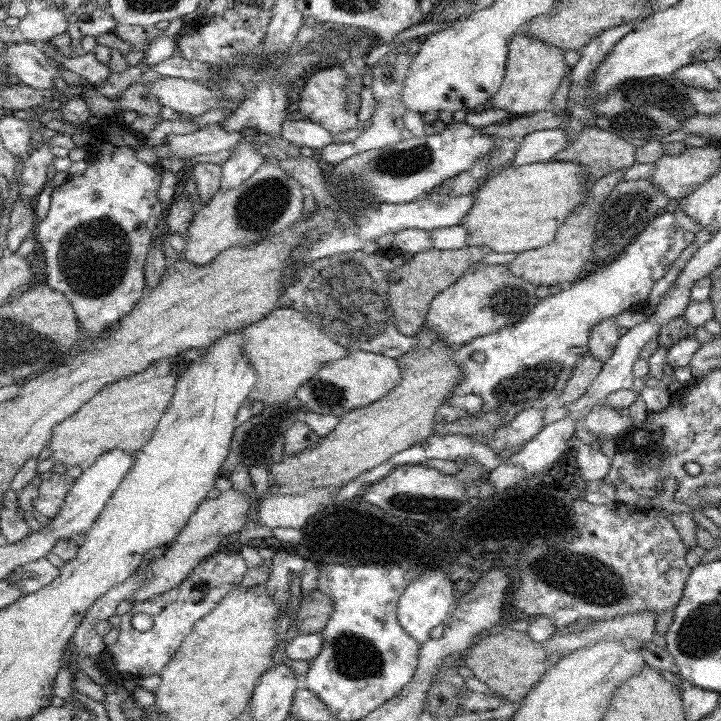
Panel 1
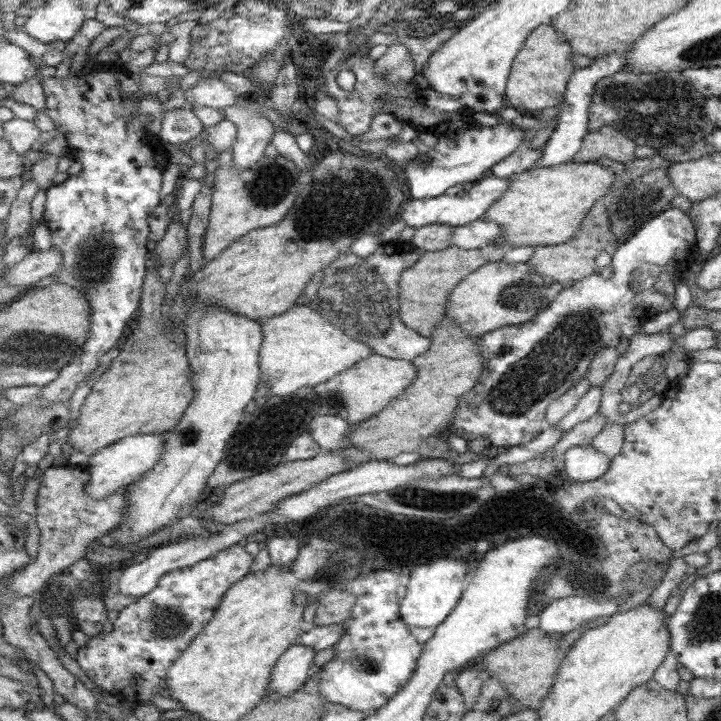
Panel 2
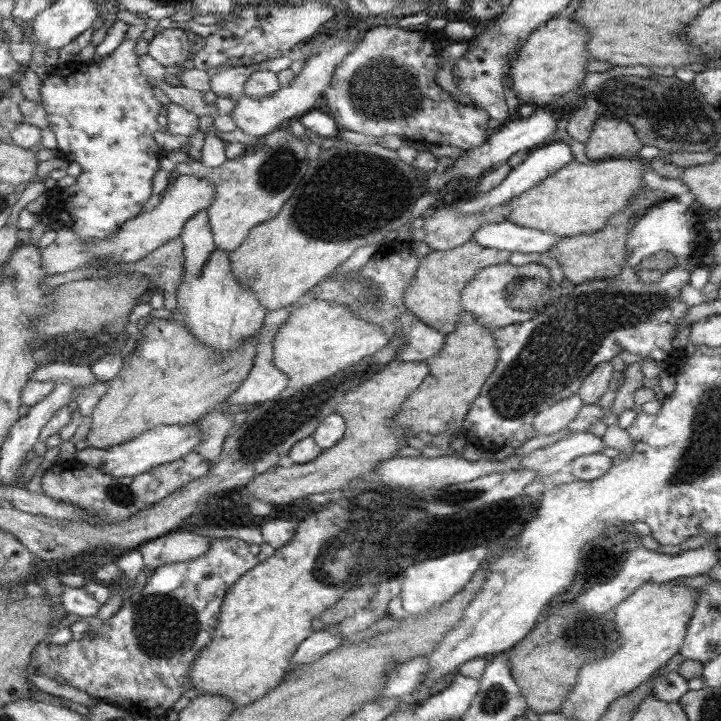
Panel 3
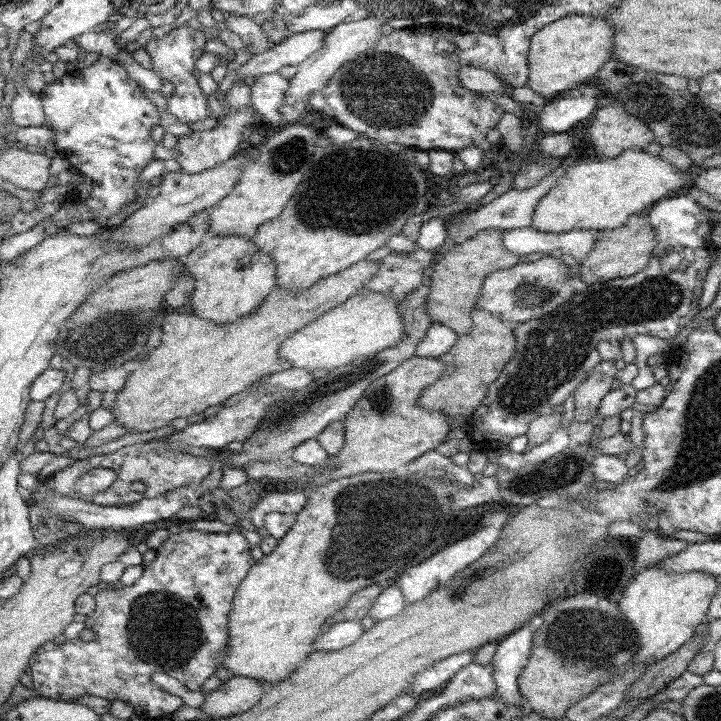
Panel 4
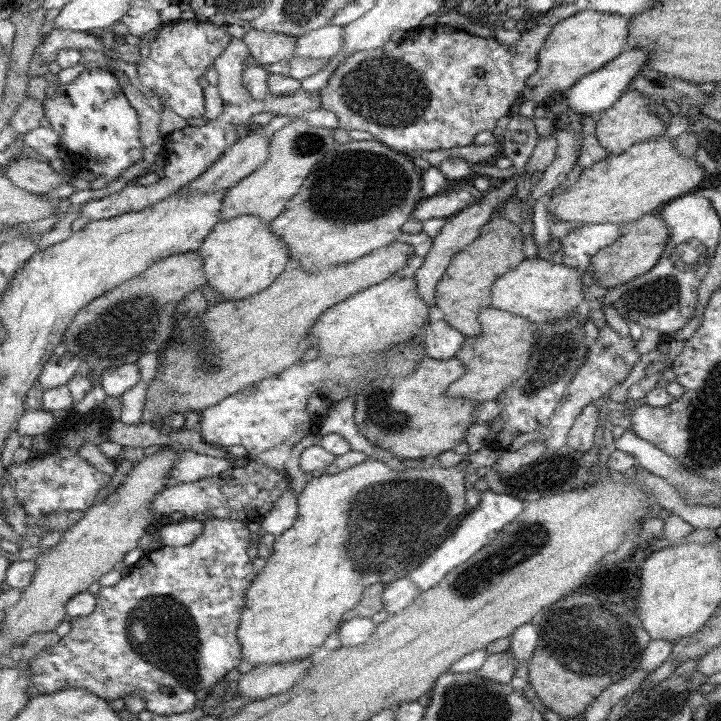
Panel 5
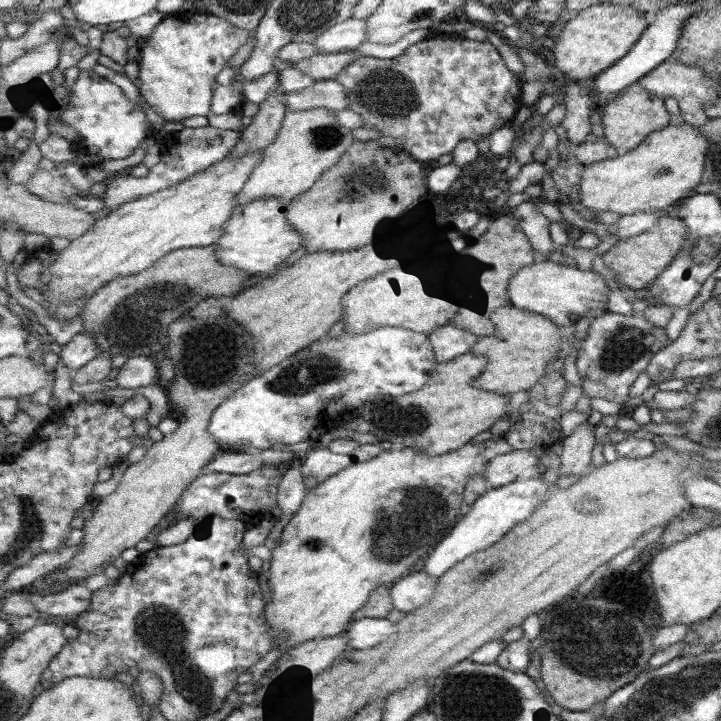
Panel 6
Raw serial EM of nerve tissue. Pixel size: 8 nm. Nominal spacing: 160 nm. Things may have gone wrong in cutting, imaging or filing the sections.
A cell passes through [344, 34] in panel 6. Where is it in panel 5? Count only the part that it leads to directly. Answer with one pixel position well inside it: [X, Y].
[325, 44]

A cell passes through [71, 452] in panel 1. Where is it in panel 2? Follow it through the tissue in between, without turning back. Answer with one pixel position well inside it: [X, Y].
[149, 389]

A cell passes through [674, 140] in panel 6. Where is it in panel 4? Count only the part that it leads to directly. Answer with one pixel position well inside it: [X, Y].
[597, 195]

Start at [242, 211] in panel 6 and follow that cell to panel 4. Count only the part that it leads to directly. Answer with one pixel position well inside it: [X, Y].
[234, 277]

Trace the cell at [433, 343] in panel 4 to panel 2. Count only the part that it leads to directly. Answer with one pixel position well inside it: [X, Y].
[362, 296]

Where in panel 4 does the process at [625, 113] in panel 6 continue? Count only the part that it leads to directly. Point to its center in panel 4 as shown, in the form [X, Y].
[614, 131]

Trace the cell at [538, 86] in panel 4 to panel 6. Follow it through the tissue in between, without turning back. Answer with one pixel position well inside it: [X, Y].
[599, 38]

